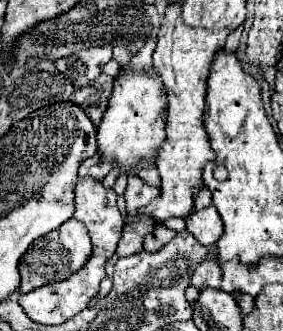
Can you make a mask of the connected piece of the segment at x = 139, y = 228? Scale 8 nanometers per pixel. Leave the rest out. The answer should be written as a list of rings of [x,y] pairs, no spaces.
[[[147,215],[135,219],[135,217],[129,217],[125,227],[123,227],[123,235],[117,243],[117,255],[119,257],[125,257],[125,255],[135,255],[135,253],[141,253],[143,251],[143,241],[145,237],[155,229],[155,221]]]

